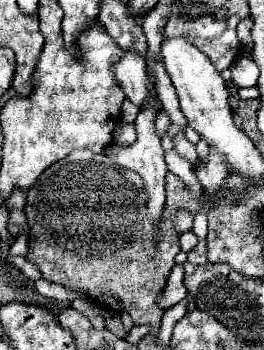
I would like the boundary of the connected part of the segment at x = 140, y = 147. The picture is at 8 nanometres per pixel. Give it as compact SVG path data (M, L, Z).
M156 89L152 91L152 95L146 99L146 103L142 105L142 109L140 109L140 113L138 113L138 117L136 117L136 121L134 121L134 127L136 127L136 131L138 131L138 139L136 139L136 143L134 145L130 145L130 147L120 147L118 151L116 151L116 147L114 145L110 145L108 149L106 149L106 155L114 161L114 163L118 163L118 165L122 165L122 167L128 167L128 169L134 169L142 179L144 179L144 185L146 185L146 191L148 191L148 215L152 217L152 219L158 219L160 217L160 213L162 213L162 207L164 207L164 197L166 197L166 191L164 191L164 175L166 175L166 163L164 163L164 149L162 149L162 145L160 145L160 135L156 133L156 127L154 127L154 121L156 121L156 113L158 113L158 109L160 109L160 99L158 99L158 95L156 95Z

